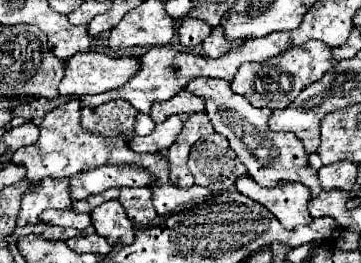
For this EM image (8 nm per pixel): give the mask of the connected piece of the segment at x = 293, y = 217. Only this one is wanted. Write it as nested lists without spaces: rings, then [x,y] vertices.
[[[241,176],[235,188],[263,204],[267,210],[275,214],[275,218],[287,228],[293,230],[299,224],[311,224],[311,216],[307,212],[309,204],[309,188],[303,184],[285,184],[279,188],[263,188],[251,180],[251,176]]]

